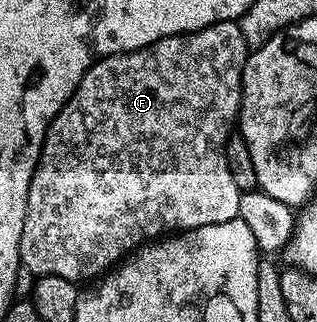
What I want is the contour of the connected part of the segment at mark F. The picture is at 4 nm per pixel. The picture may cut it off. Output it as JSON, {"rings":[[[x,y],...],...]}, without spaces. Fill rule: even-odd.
{"rings":[[[238,21],[218,22],[192,34],[169,36],[140,50],[128,54],[110,54],[107,58],[101,58],[93,63],[85,72],[81,84],[77,84],[73,96],[47,127],[43,151],[33,172],[33,180],[29,184],[25,224],[21,228],[19,260],[22,269],[28,270],[32,276],[52,274],[79,284],[82,283],[82,278],[98,279],[120,260],[126,259],[140,246],[152,240],[162,239],[172,232],[201,228],[205,224],[225,224],[225,220],[238,218],[241,192],[237,184],[233,184],[233,176],[229,173],[225,148],[239,117],[239,106],[243,103],[243,69],[247,63],[248,53],[249,47]]]}

